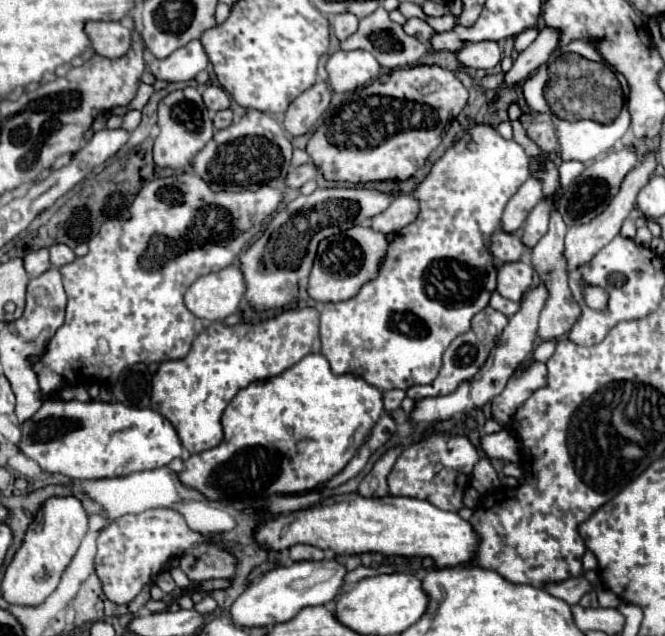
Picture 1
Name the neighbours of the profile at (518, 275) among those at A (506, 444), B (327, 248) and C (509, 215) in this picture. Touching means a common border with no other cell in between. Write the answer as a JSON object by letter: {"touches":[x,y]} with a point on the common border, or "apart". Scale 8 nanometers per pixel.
{"A":"apart","B":"apart","C":"apart"}

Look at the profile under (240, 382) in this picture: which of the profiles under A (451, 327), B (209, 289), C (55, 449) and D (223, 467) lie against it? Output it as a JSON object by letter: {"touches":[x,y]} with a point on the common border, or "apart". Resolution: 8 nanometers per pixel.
{"A":{"touches":[319,330]},"B":{"touches":[214,321]},"C":{"touches":[170,424]},"D":{"touches":[244,388]}}

